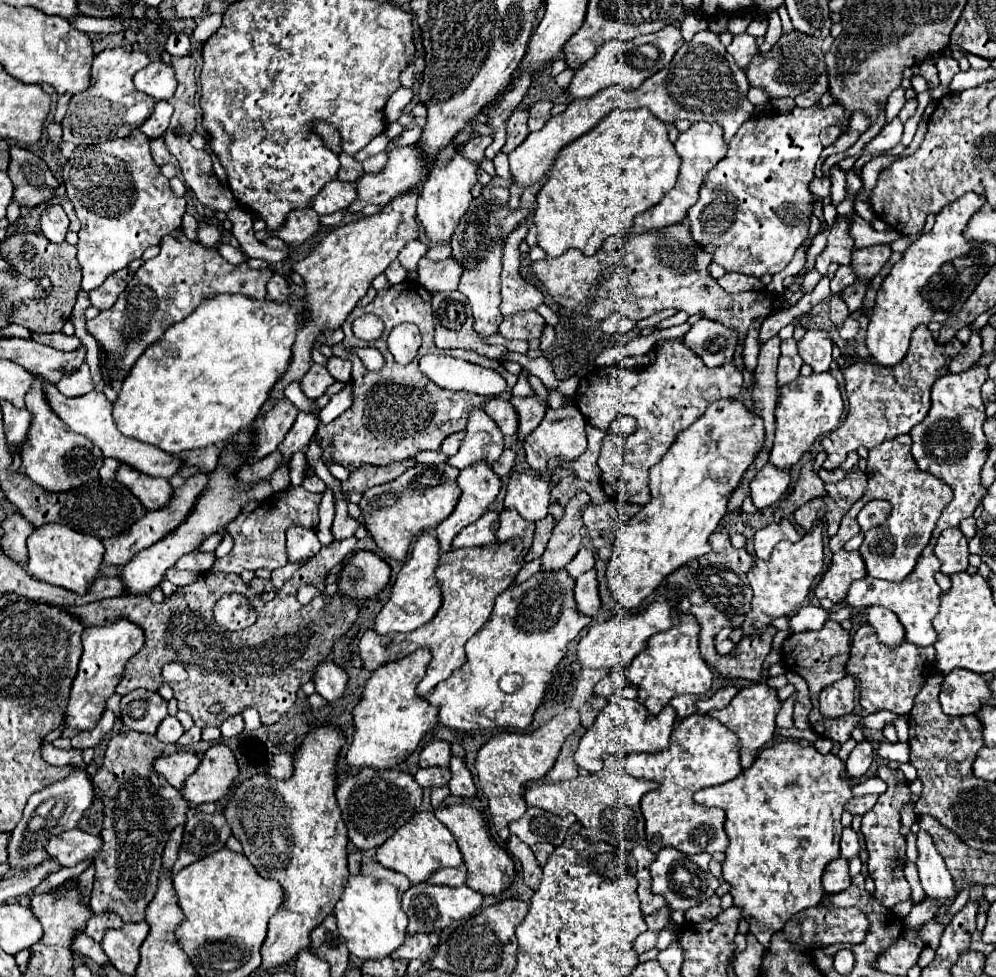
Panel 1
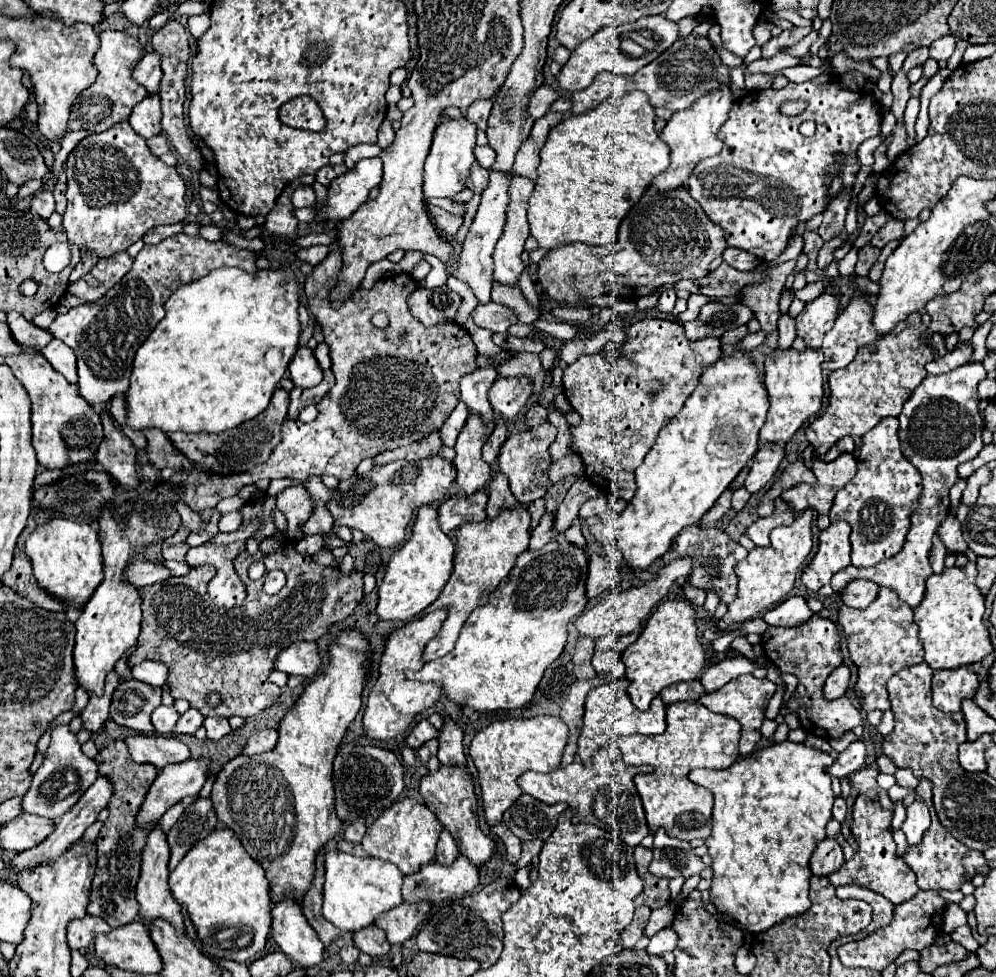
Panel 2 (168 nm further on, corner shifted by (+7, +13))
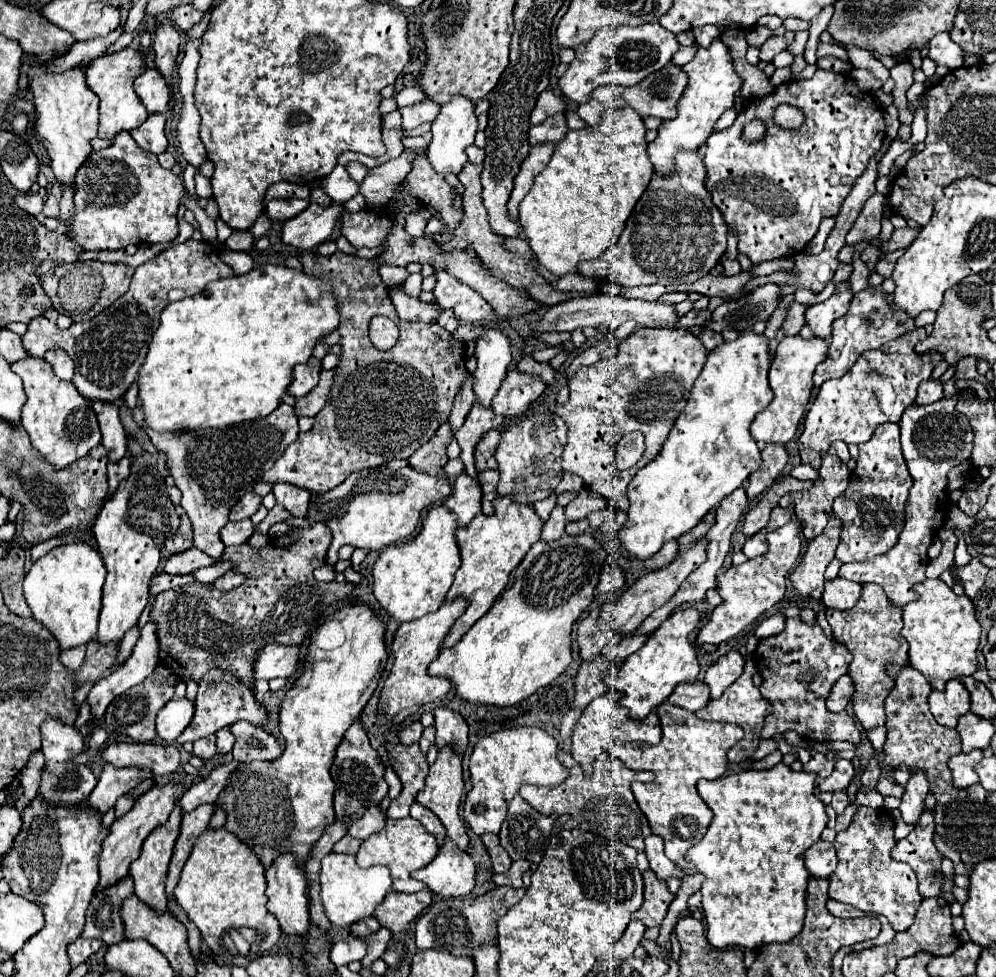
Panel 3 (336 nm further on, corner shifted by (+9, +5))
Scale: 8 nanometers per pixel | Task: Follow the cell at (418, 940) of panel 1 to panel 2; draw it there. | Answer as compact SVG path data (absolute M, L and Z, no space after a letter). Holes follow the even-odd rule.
M402 903L402 905L390 909L388 913L382 913L382 917L378 917L376 925L386 933L390 945L402 945L412 935L418 933L420 925L426 919L428 909L430 909L428 903L420 903L420 905Z

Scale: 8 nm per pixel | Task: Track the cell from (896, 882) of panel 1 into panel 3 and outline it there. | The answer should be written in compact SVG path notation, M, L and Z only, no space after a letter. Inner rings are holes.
M860 807L850 823L850 829L836 835L834 847L838 853L838 867L832 877L828 877L830 897L856 909L884 915L894 931L906 931L914 923L916 905L920 905L922 897L918 893L914 871L904 863L892 861L890 851L894 845L894 819L890 811L884 807Z

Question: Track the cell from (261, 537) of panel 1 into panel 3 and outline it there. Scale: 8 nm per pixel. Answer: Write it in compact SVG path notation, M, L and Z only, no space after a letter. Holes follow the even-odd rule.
M190 547L184 553L170 555L170 559L164 565L164 573L168 573L168 575L188 575L188 573L192 573L200 567L208 567L212 563L214 561L206 553L200 553L200 549Z

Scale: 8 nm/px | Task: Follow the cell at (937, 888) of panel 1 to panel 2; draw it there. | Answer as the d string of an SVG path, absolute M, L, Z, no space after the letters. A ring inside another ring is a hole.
M914 801L908 809L906 809L906 821L902 823L902 831L906 833L908 845L920 845L924 831L930 827L930 811L924 803Z

